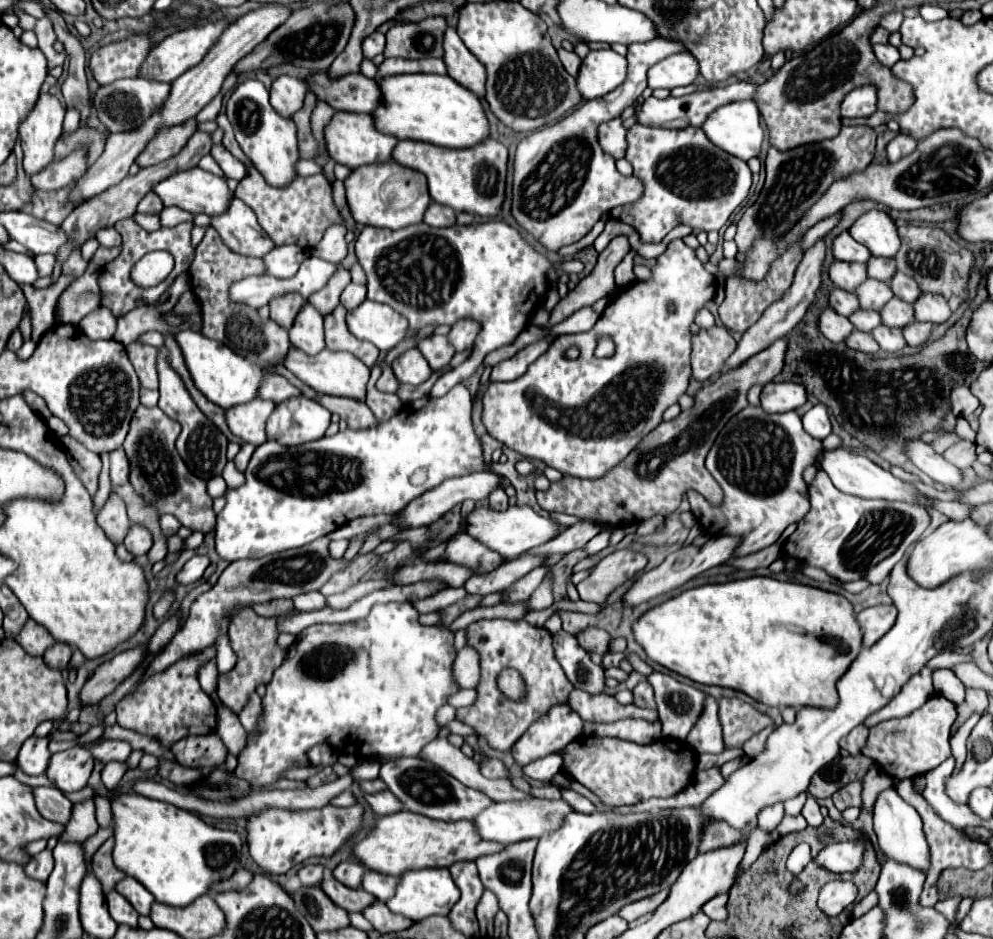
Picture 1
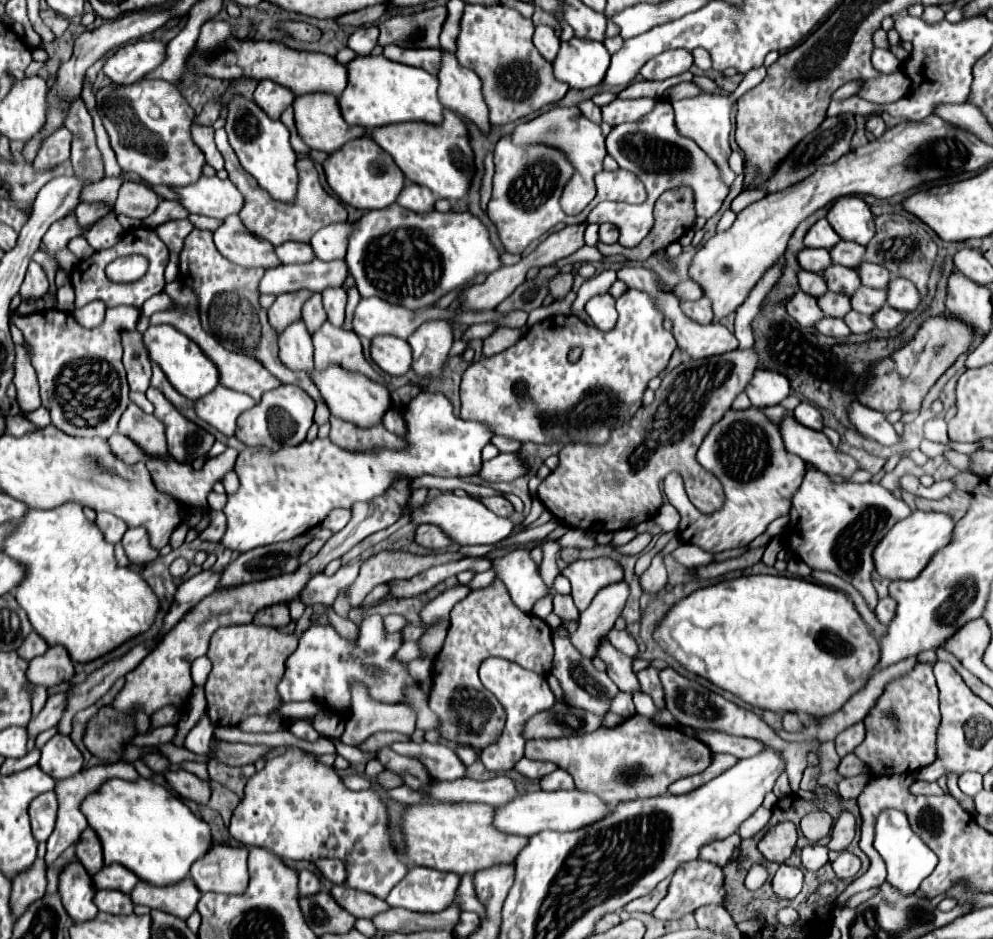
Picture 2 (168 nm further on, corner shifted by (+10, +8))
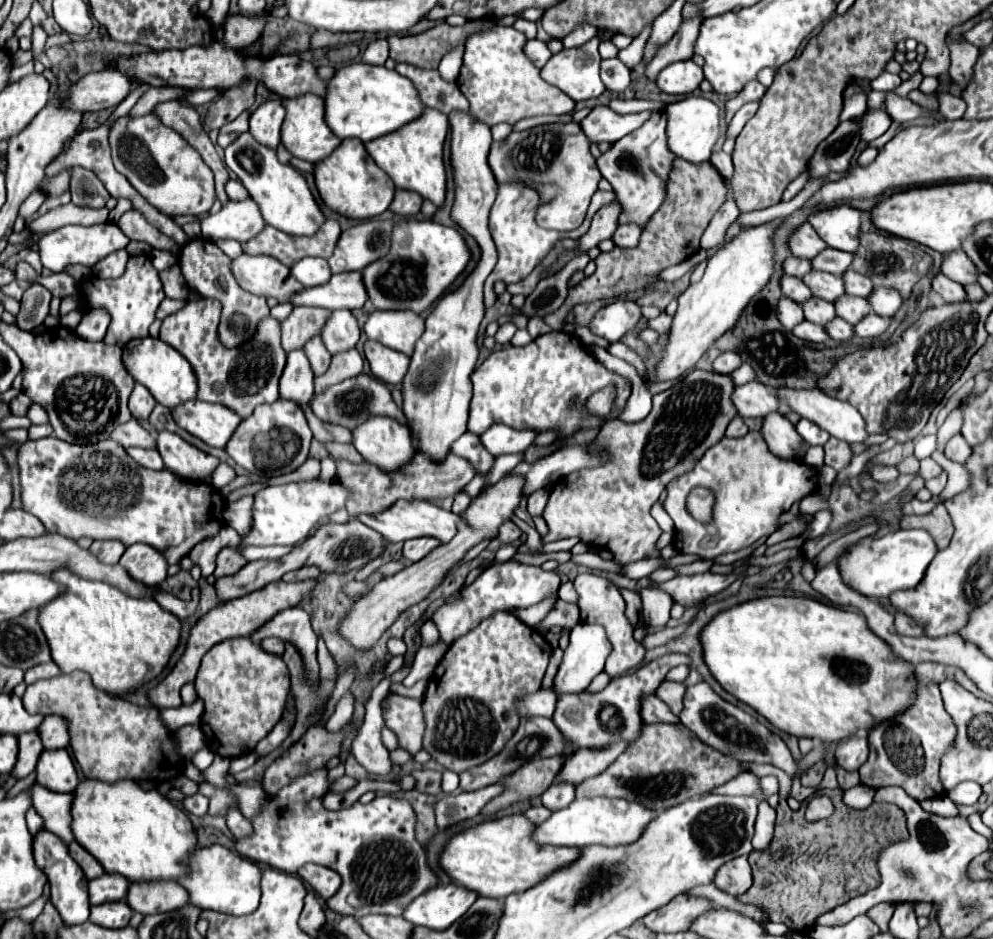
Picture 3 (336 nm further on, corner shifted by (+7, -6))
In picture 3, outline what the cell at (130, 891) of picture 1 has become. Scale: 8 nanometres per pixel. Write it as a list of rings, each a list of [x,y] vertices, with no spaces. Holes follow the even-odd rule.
[[[104,873],[102,877],[88,883],[90,905],[100,905],[106,901],[124,901],[128,895],[130,881],[116,873]]]

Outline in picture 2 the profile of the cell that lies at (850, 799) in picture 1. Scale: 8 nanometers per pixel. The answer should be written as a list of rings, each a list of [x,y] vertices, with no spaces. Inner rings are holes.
[[[915,781],[911,785],[913,795],[943,795],[945,791],[937,783],[927,783],[927,781]]]

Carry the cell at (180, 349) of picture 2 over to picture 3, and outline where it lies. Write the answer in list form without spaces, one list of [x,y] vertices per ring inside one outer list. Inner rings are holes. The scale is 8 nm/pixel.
[[[146,337],[140,343],[132,341],[130,345],[126,345],[124,347],[124,365],[128,367],[128,373],[138,383],[146,385],[148,391],[154,395],[154,399],[158,403],[162,403],[164,407],[174,409],[186,401],[196,399],[196,395],[198,395],[198,379],[194,375],[194,369],[188,363],[188,359],[184,359],[180,355],[180,351],[176,351],[162,339]]]

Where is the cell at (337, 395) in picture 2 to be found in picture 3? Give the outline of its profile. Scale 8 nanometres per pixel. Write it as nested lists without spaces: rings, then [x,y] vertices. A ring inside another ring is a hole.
[[[370,417],[366,419],[366,423],[358,425],[352,429],[352,445],[358,449],[358,453],[378,465],[382,471],[396,471],[402,465],[406,465],[410,461],[410,457],[414,455],[414,449],[410,447],[410,429],[402,423],[398,423],[396,419],[390,417]]]

